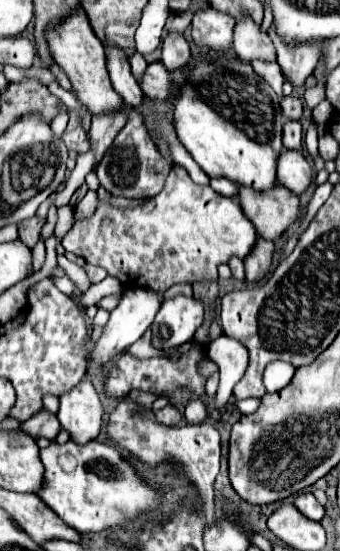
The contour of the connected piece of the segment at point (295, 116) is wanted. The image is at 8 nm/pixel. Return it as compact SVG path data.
M286 96L282 102L282 112L284 112L284 118L288 120L300 120L302 116L302 100L296 98L296 96Z

